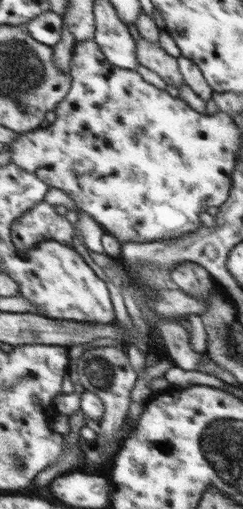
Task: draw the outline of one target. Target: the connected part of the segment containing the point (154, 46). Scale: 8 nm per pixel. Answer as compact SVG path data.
M143 36L138 43L138 54L142 65L157 72L166 85L180 89L184 80L177 66L177 58L167 54L159 45L159 41L155 43Z

